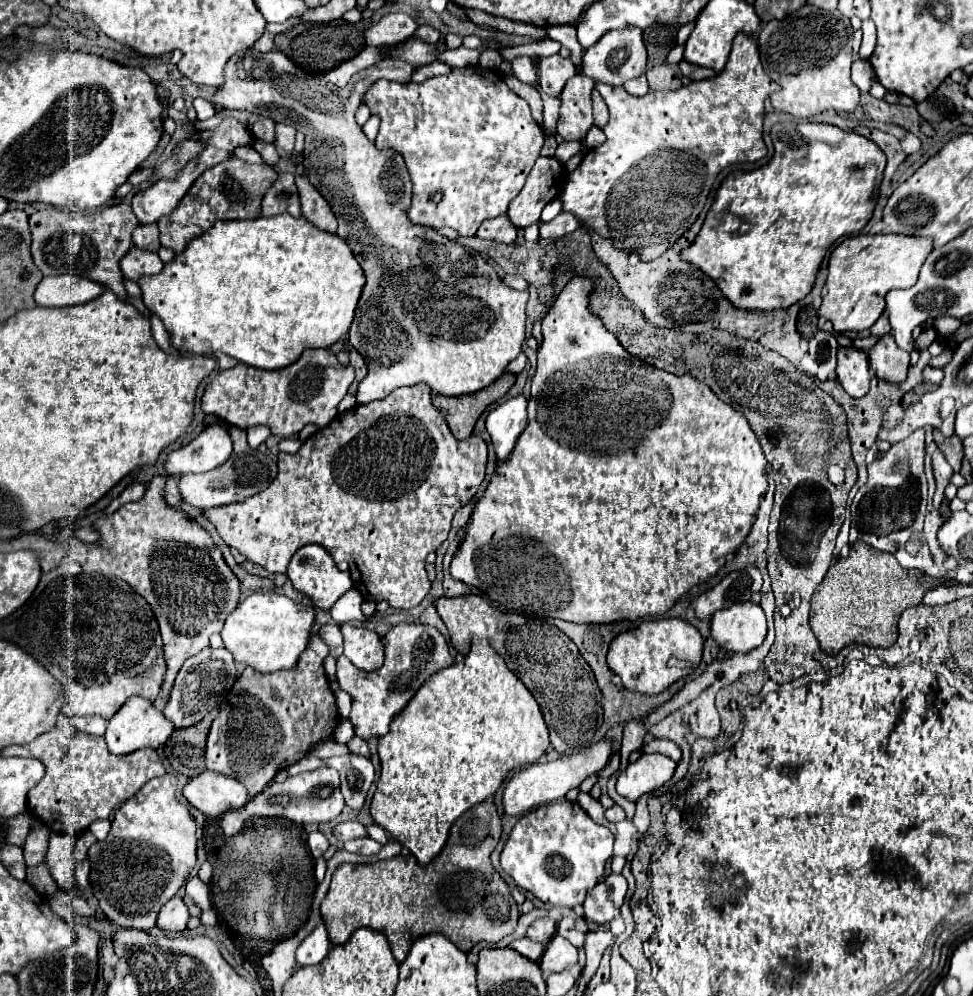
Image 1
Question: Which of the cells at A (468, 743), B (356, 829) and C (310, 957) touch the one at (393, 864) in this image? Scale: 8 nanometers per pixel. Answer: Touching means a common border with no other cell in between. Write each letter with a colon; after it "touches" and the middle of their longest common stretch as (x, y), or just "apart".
A: touches (447, 836)
B: apart
C: touches (327, 934)

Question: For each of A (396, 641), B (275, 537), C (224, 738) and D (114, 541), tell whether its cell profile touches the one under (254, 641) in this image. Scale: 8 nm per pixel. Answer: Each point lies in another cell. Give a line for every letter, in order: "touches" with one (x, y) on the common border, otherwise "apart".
A: apart
B: apart
C: touches (287, 668)
D: touches (228, 615)

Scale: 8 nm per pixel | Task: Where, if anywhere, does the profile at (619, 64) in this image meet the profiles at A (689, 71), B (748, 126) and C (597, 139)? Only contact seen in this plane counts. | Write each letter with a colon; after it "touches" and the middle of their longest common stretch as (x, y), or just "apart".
A: apart
B: touches (608, 84)
C: apart

